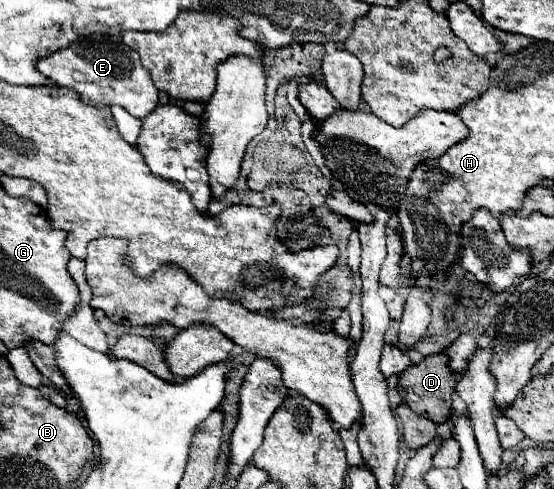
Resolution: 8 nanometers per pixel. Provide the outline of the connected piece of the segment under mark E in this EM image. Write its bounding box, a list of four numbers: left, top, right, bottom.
[38,33,158,119]

